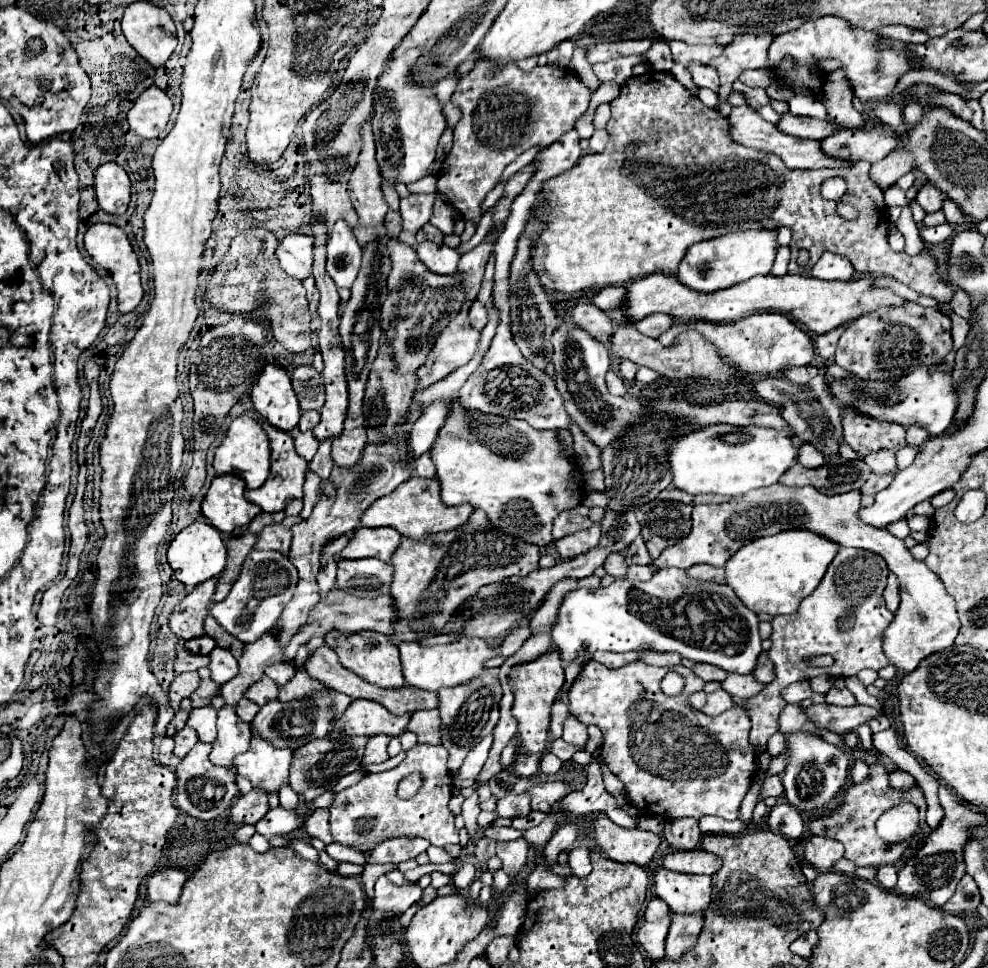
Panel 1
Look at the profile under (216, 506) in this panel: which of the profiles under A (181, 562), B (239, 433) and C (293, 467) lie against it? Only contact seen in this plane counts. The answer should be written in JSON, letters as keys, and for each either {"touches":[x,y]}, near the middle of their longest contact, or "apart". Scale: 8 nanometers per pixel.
{"A":{"touches":[216,529]},"B":{"touches":[234,475]},"C":{"touches":[251,501]}}

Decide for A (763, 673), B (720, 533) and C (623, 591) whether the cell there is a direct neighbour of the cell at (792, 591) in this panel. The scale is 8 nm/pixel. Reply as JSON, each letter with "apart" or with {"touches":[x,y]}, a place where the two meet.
{"A":"apart","B":{"touches":[783,531]},"C":{"touches":[741,599]}}

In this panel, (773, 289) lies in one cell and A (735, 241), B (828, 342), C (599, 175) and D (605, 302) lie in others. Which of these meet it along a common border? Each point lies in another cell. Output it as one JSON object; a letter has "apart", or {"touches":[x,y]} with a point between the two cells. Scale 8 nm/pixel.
{"A":{"touches":[717,290]},"B":{"touches":[830,330]},"C":{"touches":[651,273]},"D":{"touches":[626,296]}}

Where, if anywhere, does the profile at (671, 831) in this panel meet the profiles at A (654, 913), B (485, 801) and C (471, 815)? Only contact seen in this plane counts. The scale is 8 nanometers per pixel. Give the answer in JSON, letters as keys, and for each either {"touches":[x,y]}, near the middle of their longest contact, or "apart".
{"A":"apart","B":"apart","C":"apart"}

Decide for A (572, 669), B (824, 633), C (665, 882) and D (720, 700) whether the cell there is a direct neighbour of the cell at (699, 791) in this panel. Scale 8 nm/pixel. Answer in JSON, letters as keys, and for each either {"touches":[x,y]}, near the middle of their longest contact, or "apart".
{"A":{"touches":[575,679]},"B":{"touches":[751,726]},"C":"apart","D":{"touches":[715,715]}}

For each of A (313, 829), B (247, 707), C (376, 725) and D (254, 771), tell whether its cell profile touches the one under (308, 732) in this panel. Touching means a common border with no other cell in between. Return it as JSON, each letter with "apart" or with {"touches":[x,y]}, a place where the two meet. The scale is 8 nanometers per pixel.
{"A":"apart","B":{"touches":[256,714]},"C":{"touches":[339,717]},"D":{"touches":[271,741]}}

